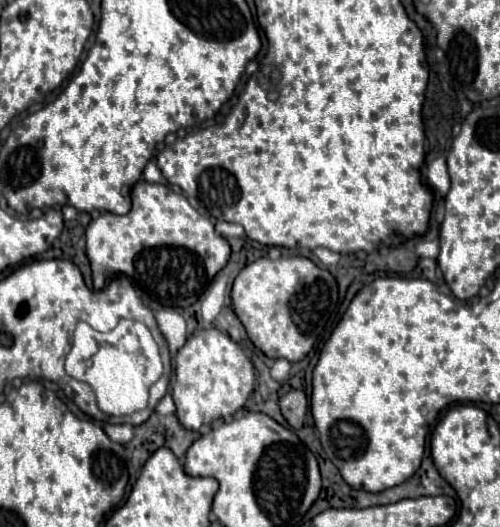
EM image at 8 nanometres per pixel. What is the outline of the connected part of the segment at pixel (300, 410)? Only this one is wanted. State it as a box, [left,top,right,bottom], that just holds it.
[279,390,307,430]

